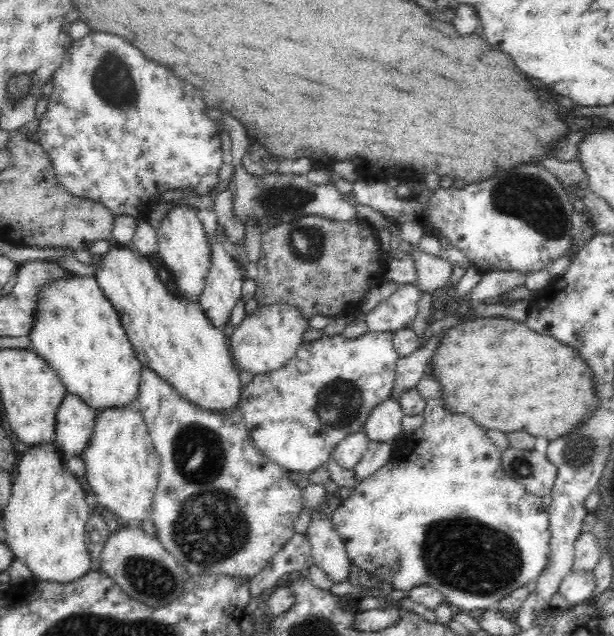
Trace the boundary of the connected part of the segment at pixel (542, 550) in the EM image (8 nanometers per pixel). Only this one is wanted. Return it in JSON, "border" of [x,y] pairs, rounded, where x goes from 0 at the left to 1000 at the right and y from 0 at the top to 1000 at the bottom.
{"border":[[[691,588],[682,597],[678,613],[694,631],[689,648],[691,667],[674,682],[656,686],[658,689],[650,693],[650,706],[645,708],[645,714],[640,714],[634,726],[601,748],[599,755],[581,761],[565,786],[546,789],[536,803],[537,818],[544,833],[560,854],[567,879],[586,896],[596,898],[606,910],[622,912],[645,928],[664,929],[678,921],[697,920],[717,929],[725,948],[741,961],[777,965],[795,956],[808,954],[808,950],[836,928],[879,912],[879,906],[896,881],[894,803],[883,789],[883,783],[863,778],[857,774],[857,767],[824,745],[818,731],[818,714],[801,697],[788,673],[772,667],[772,660],[765,660],[762,654],[733,649],[730,643],[723,642],[720,624],[717,624],[720,623],[717,602],[704,590]]]}

